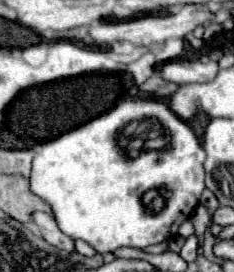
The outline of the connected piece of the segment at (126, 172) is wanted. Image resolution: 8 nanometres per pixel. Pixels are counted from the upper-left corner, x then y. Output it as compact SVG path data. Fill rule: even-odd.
M94 73L66 79L69 79L71 89L69 127L61 131L61 137L45 141L33 157L29 189L51 207L57 227L67 237L83 239L101 255L107 251L117 251L119 247L145 249L175 237L179 225L195 211L205 189L205 151L197 137L203 137L209 117L195 115L189 127L163 101L123 97L125 87L116 74ZM83 83L95 85L81 89ZM109 89L115 89L115 97L119 101L109 101ZM147 117L161 121L171 137L171 147L143 151L135 159L123 157L121 149L117 147L117 131L125 125L125 119ZM151 189L167 191L165 205L157 213L149 213L141 201L143 193Z

